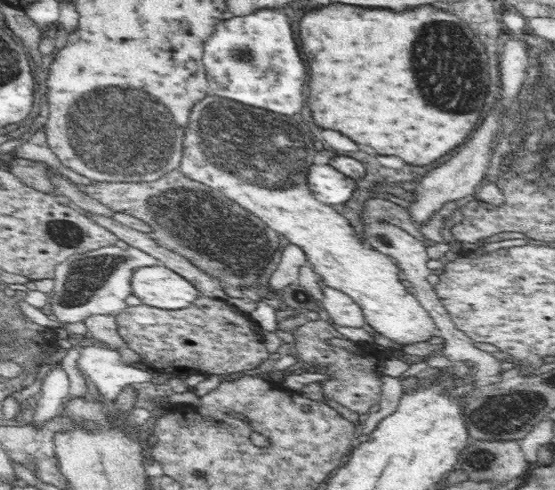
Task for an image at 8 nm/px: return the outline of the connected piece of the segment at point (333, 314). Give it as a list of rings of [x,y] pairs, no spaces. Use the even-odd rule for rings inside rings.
[[[323,284],[322,306],[329,314],[330,322],[341,327],[365,327],[362,309],[345,293]]]

